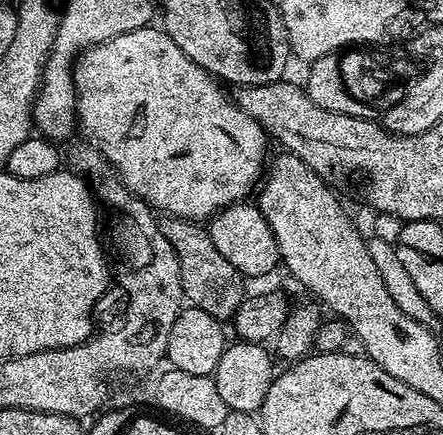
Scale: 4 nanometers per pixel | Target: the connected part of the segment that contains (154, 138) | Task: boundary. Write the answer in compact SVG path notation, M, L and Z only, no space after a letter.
M147 25L132 33L112 37L108 41L98 43L95 47L87 47L79 54L74 64L76 119L81 126L83 123L90 130L91 137L95 139L91 140L101 151L102 156L113 165L127 189L133 195L144 200L155 212L175 215L181 219L209 221L225 207L230 207L233 203L243 202L249 196L246 194L250 190L253 192L259 186L268 167L268 154L266 155L268 136L265 129L252 117L248 117L248 113L244 113L244 109L234 102L228 94L227 88L219 80L207 73L200 65L196 65L196 61L189 59L184 53L184 49L180 49L180 45L176 45L176 41L172 41L172 37L168 37L165 30L155 27L154 25Z

